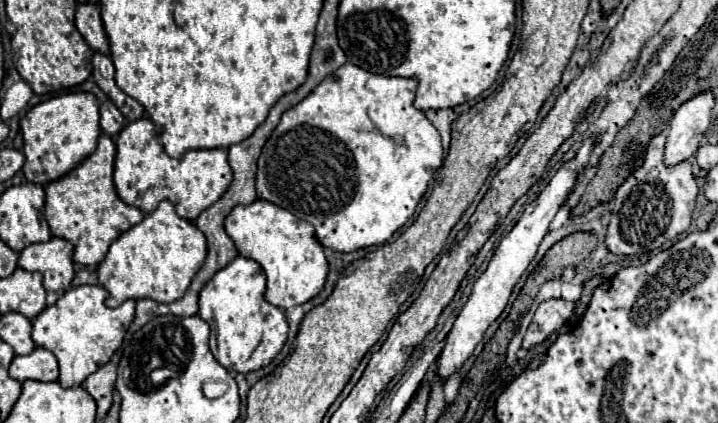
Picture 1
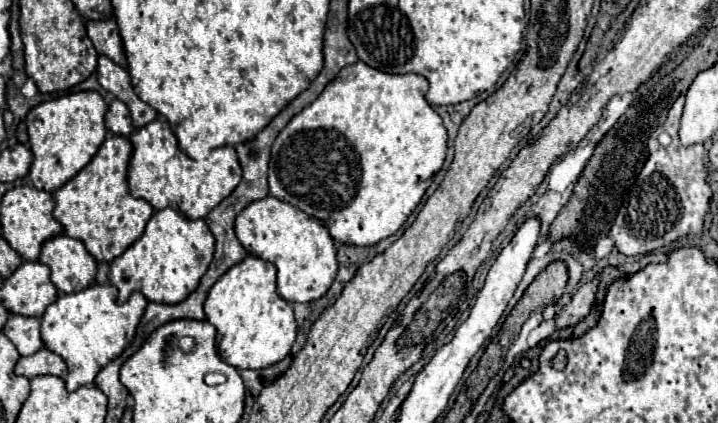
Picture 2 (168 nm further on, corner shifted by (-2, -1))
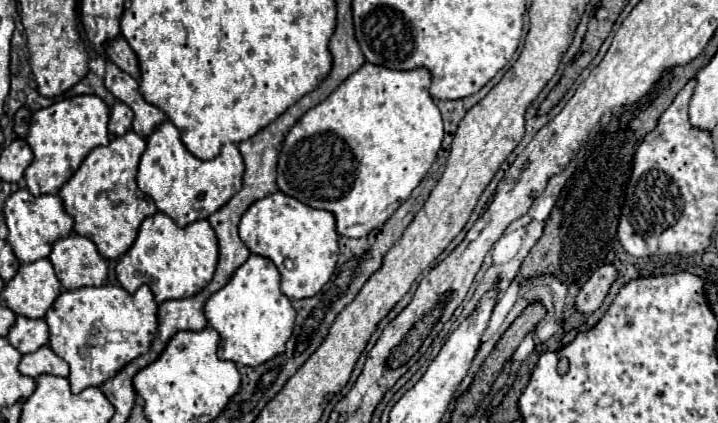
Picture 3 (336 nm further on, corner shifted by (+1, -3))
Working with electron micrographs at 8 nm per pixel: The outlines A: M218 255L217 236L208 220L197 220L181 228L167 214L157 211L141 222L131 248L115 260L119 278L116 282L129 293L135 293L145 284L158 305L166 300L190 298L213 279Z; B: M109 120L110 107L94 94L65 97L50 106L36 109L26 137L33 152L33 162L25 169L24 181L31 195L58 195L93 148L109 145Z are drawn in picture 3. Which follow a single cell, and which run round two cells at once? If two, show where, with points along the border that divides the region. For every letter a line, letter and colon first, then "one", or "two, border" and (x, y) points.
A: one
B: one

